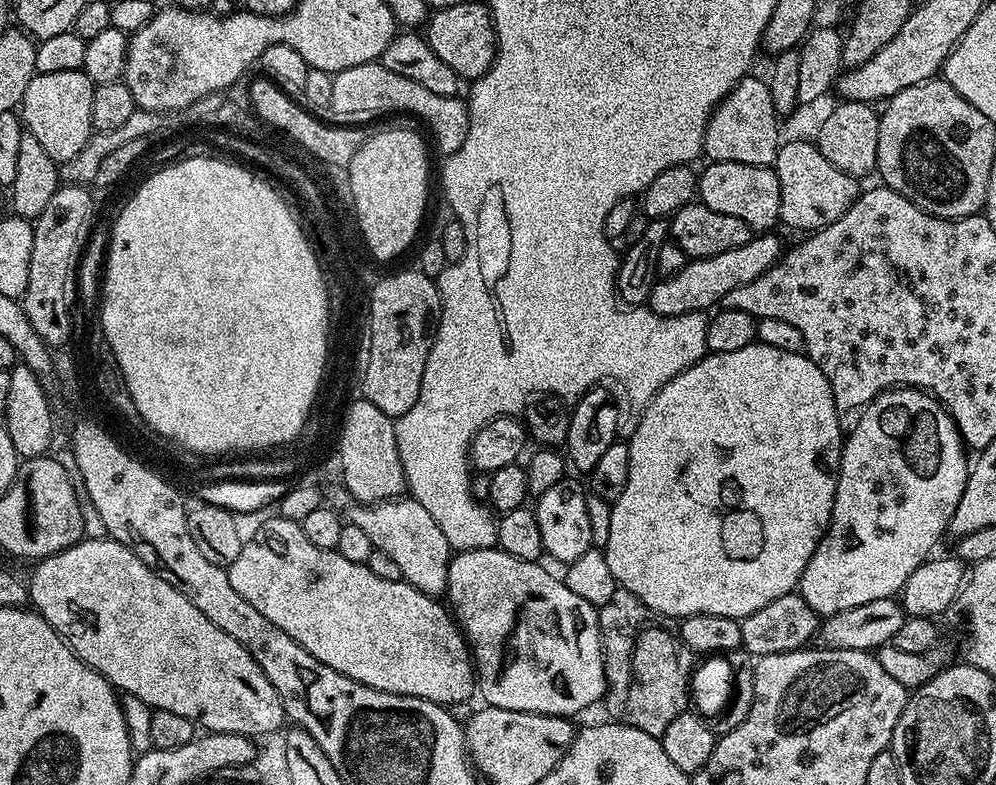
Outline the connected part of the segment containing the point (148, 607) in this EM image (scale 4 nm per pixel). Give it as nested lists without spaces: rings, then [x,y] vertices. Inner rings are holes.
[[[85,538],[66,550],[55,552],[53,556],[44,557],[33,567],[36,569],[32,572],[32,580],[27,581],[31,607],[44,617],[48,625],[55,628],[64,637],[64,641],[74,649],[78,658],[82,658],[82,662],[90,665],[95,672],[102,673],[112,683],[113,688],[121,693],[128,696],[137,696],[143,704],[147,704],[153,710],[158,708],[174,710],[174,714],[182,714],[182,718],[190,718],[199,727],[201,724],[204,727],[202,729],[209,733],[234,732],[259,738],[259,736],[266,735],[267,732],[278,731],[283,724],[286,724],[284,704],[280,700],[278,690],[274,690],[270,678],[266,678],[266,674],[260,669],[258,661],[237,640],[230,638],[230,634],[226,634],[218,626],[214,626],[214,622],[210,622],[210,618],[206,618],[206,614],[202,614],[202,610],[198,610],[198,606],[194,606],[194,602],[189,600],[180,589],[163,580],[143,560],[138,559],[131,548],[128,548],[125,544],[119,544],[118,541],[111,538],[103,539],[91,540],[91,538]]]

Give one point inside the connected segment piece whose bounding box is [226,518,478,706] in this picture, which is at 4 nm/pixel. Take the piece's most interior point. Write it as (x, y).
(385, 633)

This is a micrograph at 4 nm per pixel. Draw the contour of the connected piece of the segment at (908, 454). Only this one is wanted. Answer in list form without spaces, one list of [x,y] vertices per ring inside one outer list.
[[[897,386],[880,393],[872,399],[872,403],[867,405],[859,413],[860,421],[852,428],[852,433],[847,433],[844,449],[840,452],[840,473],[836,483],[836,497],[832,507],[832,521],[828,523],[828,530],[820,540],[819,546],[814,550],[806,570],[800,575],[798,585],[798,595],[808,603],[808,605],[817,612],[820,617],[833,616],[836,612],[845,612],[854,606],[862,606],[866,602],[874,602],[878,598],[887,596],[895,597],[904,587],[904,583],[918,570],[918,566],[933,555],[932,547],[948,531],[948,523],[962,498],[962,490],[968,481],[970,471],[970,456],[967,451],[960,452],[962,441],[960,431],[952,423],[952,416],[945,409],[944,405],[939,403],[931,392],[926,392],[922,388],[913,388],[911,386]]]

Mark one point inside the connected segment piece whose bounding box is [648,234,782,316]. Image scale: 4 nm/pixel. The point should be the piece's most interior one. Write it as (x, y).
(697, 286)

